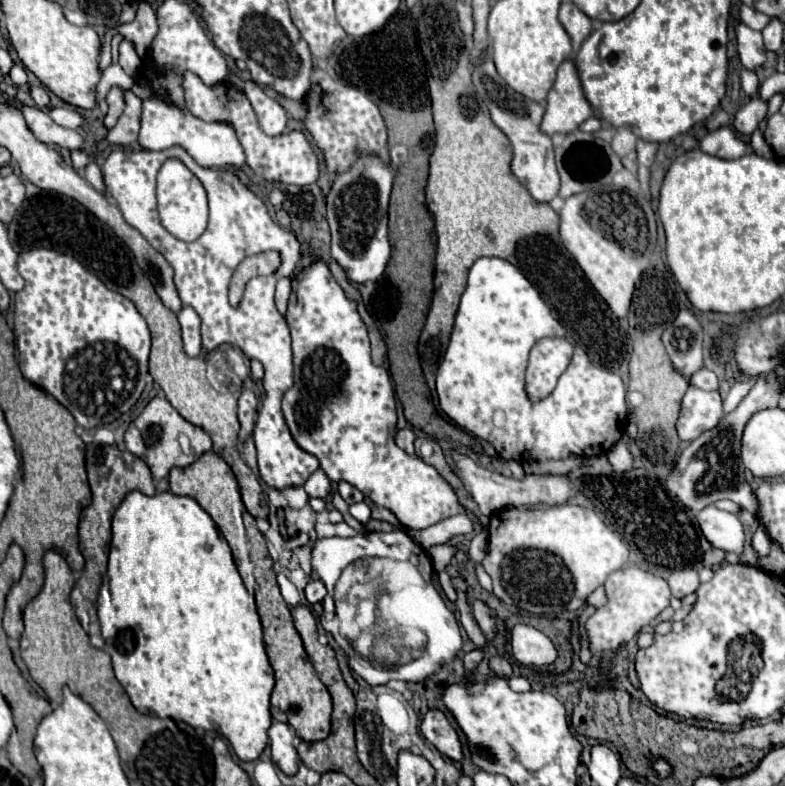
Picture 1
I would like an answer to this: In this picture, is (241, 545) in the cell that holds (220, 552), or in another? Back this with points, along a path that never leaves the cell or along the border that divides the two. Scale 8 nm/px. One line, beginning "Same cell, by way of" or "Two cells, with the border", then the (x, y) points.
Two cells, with the border (198, 503), (210, 514), (212, 521), (216, 523), (224, 539), (228, 542), (234, 563), (242, 576), (242, 581), (247, 591), (255, 598)

